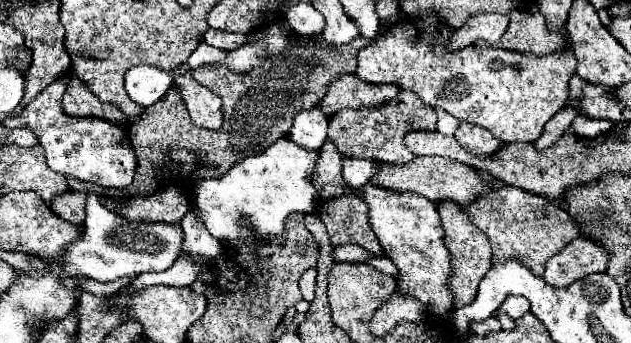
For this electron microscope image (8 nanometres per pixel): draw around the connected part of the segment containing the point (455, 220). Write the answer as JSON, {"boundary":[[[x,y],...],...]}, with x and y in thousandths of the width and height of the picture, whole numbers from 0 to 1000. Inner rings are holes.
{"boundary":[[[699,586],[693,603],[696,603],[696,627],[705,668],[705,714],[715,738],[715,802],[708,825],[718,866],[718,901],[727,901],[734,889],[743,889],[753,872],[756,831],[762,825],[769,796],[778,784],[778,720],[769,685],[762,685],[762,673],[756,673],[756,662],[743,650],[743,633],[737,633],[737,615],[731,609],[731,598],[724,598],[721,586]]]}

